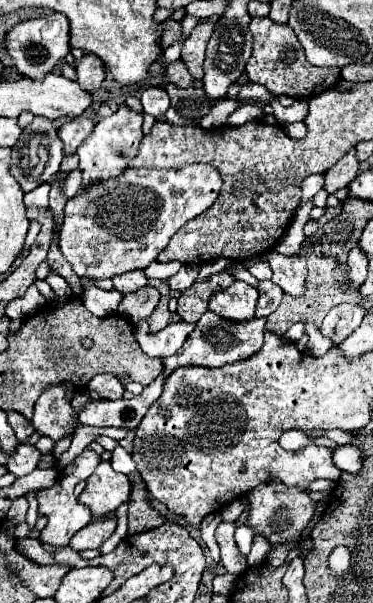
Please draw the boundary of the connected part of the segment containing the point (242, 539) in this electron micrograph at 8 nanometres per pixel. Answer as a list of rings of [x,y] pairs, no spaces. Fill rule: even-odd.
[[[246,523],[236,529],[236,545],[238,545],[240,557],[244,557],[244,559],[248,557],[250,547],[252,547],[252,539],[254,539],[254,535],[252,535],[252,531],[246,527]]]

